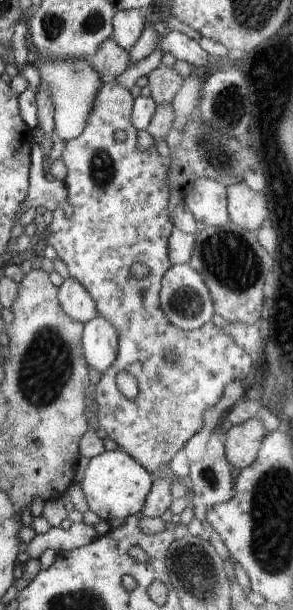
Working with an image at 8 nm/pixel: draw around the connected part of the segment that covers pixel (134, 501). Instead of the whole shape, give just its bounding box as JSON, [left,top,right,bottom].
[81,448,154,521]

